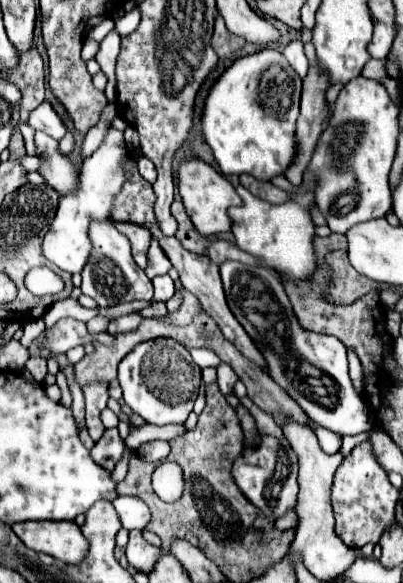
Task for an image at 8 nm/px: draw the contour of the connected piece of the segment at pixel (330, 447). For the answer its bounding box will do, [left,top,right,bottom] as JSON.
[315,427,341,453]

